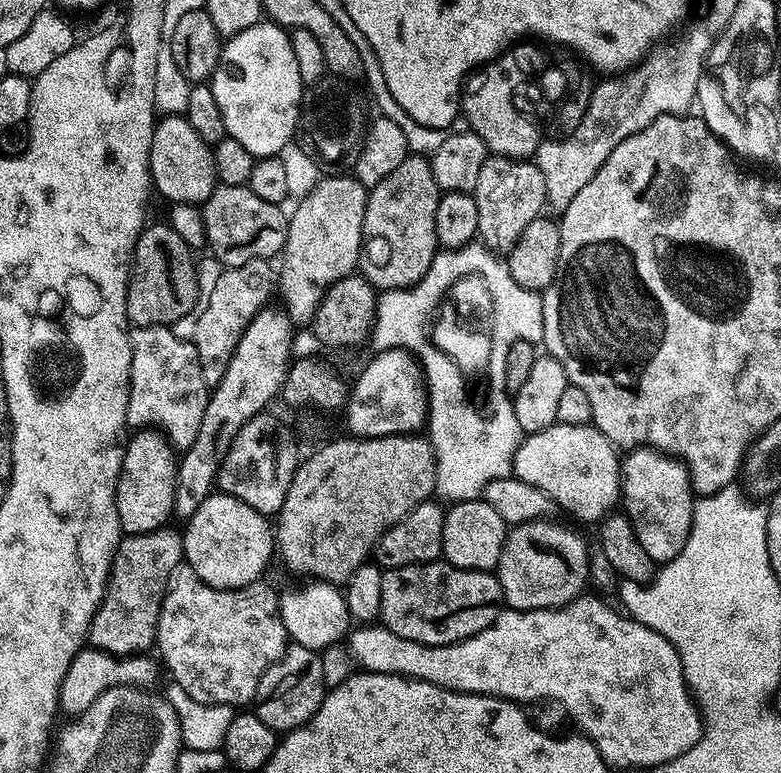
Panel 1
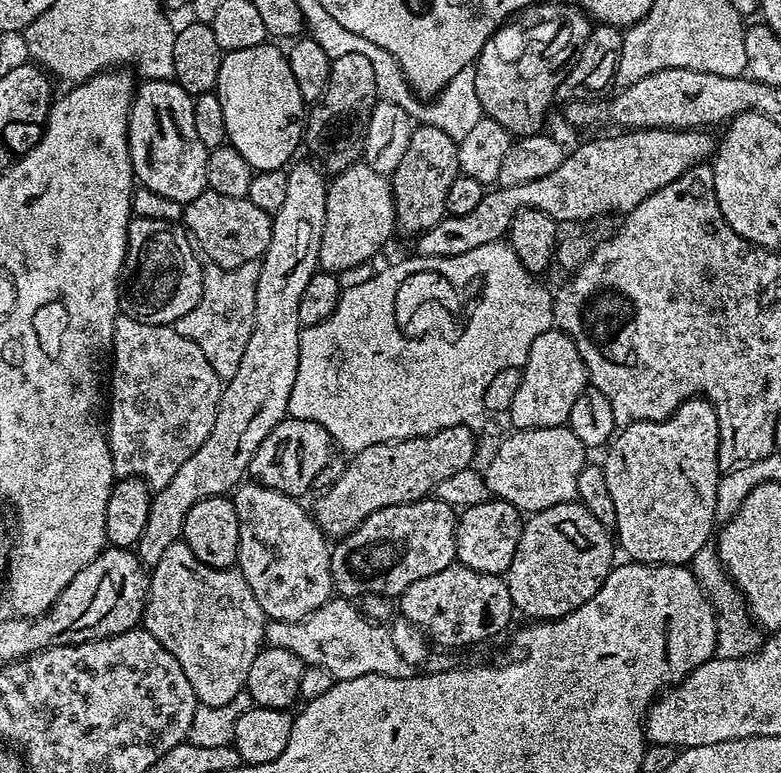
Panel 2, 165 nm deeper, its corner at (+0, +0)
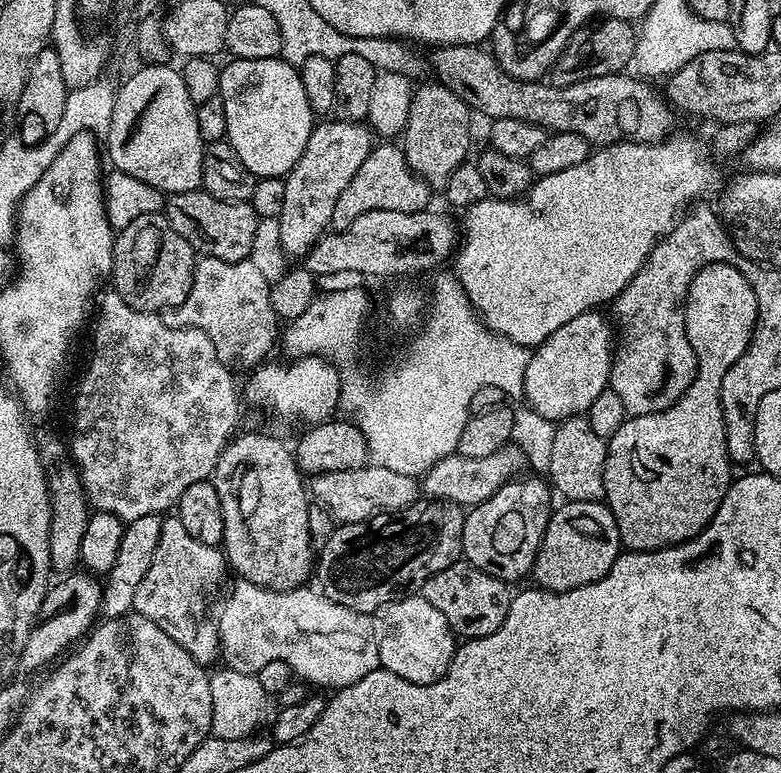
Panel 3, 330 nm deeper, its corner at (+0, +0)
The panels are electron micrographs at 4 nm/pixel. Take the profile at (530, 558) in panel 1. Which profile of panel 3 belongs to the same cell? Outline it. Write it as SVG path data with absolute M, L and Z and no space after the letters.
M569 500L561 503L553 511L548 525L544 531L544 537L540 543L540 549L536 555L536 561L532 567L531 575L536 576L535 583L541 588L549 588L551 592L569 592L583 584L594 584L600 580L608 571L610 566L621 554L620 531L618 522L614 518L611 508L607 503L595 500L594 502L578 502Z

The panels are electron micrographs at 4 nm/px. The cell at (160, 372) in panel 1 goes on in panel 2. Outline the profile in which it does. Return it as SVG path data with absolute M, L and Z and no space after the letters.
M123 314L117 316L110 353L110 411L106 416L108 445L117 477L145 480L153 490L166 486L178 474L182 462L210 438L210 430L214 430L214 420L218 418L221 391L220 375L206 362L206 354L202 354L198 342L182 338L175 326L138 322Z

